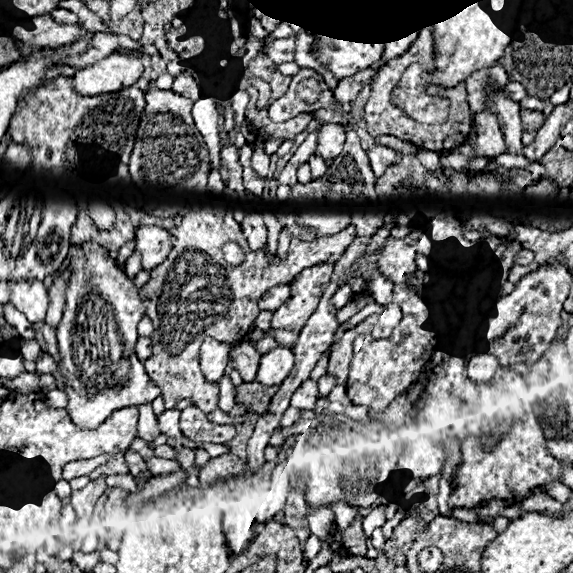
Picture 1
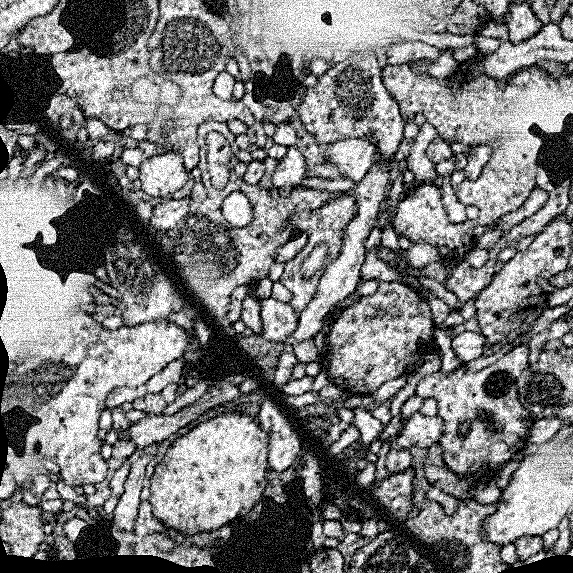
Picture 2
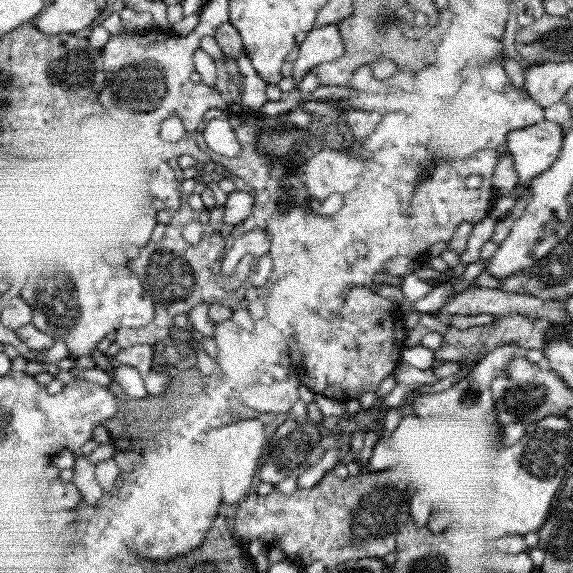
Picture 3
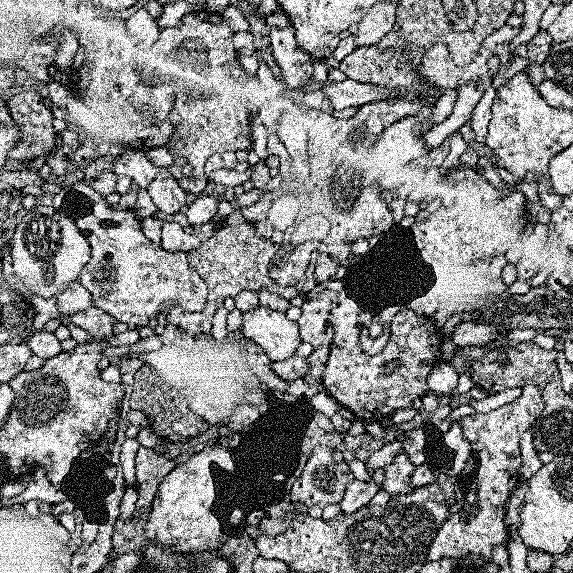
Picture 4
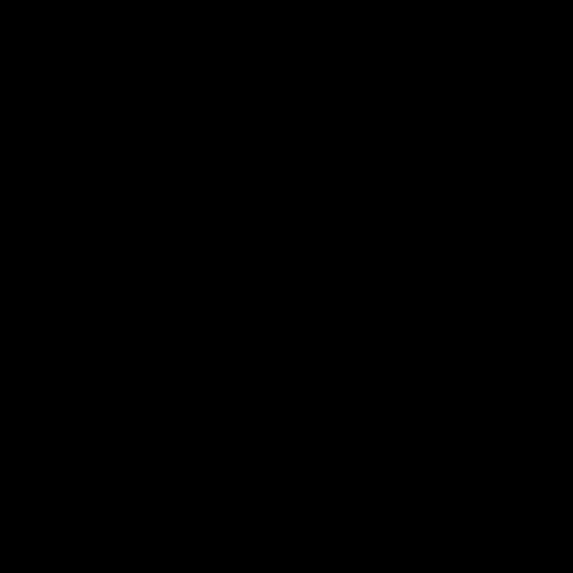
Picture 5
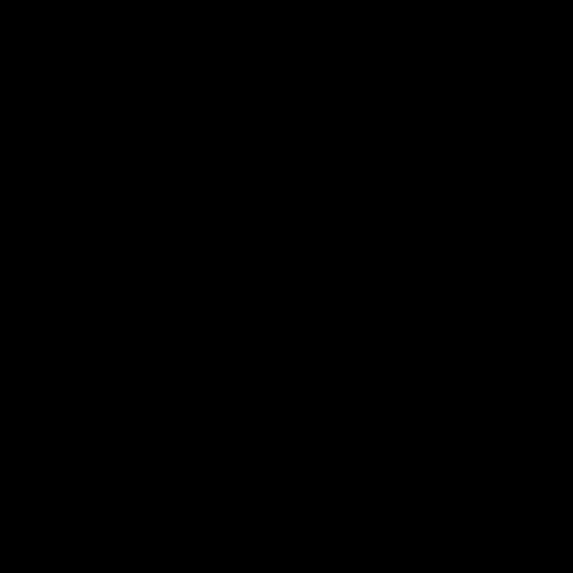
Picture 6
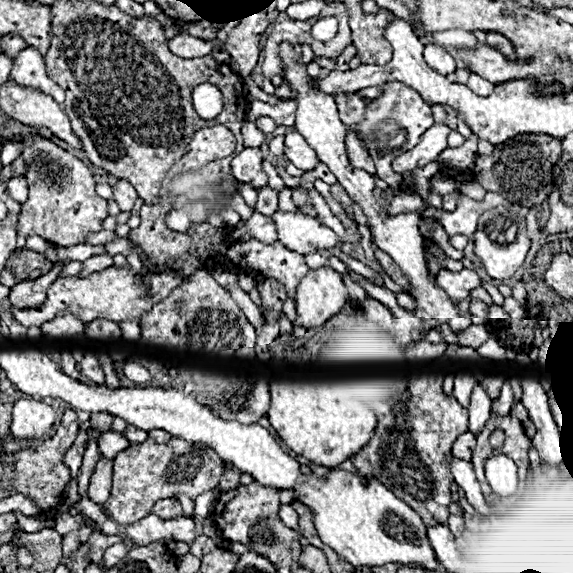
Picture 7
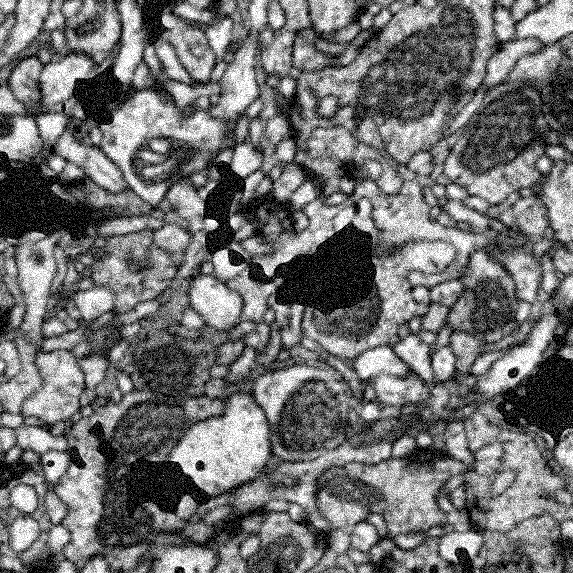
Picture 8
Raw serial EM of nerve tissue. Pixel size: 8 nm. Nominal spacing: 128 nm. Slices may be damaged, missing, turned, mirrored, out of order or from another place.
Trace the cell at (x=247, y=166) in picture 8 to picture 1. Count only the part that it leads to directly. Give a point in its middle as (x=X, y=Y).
(x=153, y=244)

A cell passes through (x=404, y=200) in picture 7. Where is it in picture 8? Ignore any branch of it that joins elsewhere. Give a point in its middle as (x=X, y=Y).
(x=132, y=288)

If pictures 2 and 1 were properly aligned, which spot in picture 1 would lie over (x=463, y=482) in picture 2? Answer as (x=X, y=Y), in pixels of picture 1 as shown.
(x=484, y=510)

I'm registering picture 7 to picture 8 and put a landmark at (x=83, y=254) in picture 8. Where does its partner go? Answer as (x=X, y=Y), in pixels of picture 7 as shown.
(x=456, y=229)

